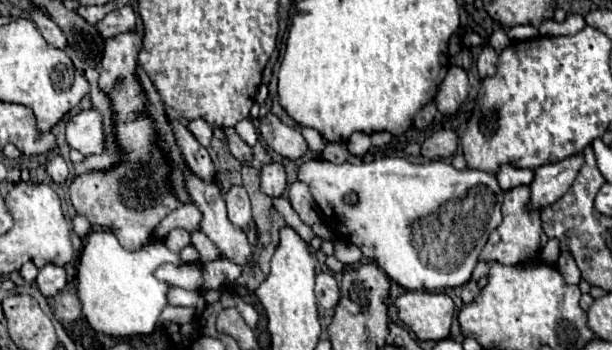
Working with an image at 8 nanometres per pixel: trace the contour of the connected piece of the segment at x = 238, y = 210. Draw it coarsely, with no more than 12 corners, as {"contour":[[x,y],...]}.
{"contour":[[244,187],[226,195],[228,219],[246,231],[252,221],[250,199]]}

